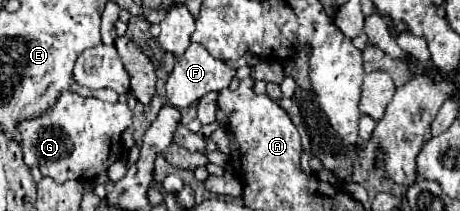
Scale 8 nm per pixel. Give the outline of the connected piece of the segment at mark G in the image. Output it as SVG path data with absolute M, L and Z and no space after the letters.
M63 92L57 102L39 116L19 122L23 160L57 184L67 180L93 180L121 158L121 132L131 128L131 110L123 102L103 102L83 98L75 92Z

